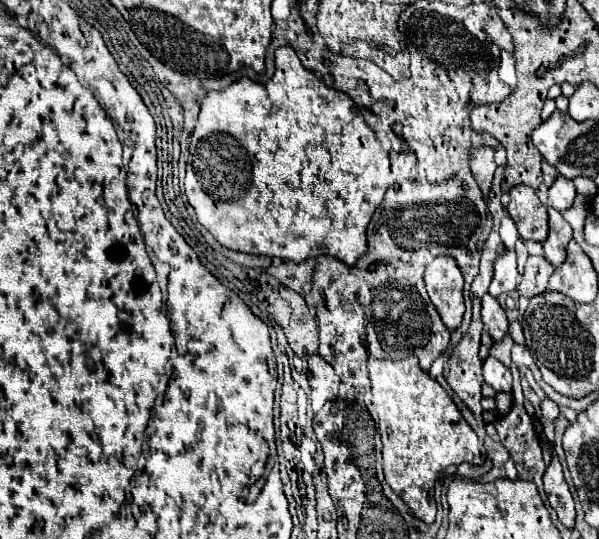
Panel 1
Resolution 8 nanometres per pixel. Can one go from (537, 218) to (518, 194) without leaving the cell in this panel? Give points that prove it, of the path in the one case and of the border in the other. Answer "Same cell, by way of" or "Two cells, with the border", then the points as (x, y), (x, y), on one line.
Same cell, by way of (527, 205)

